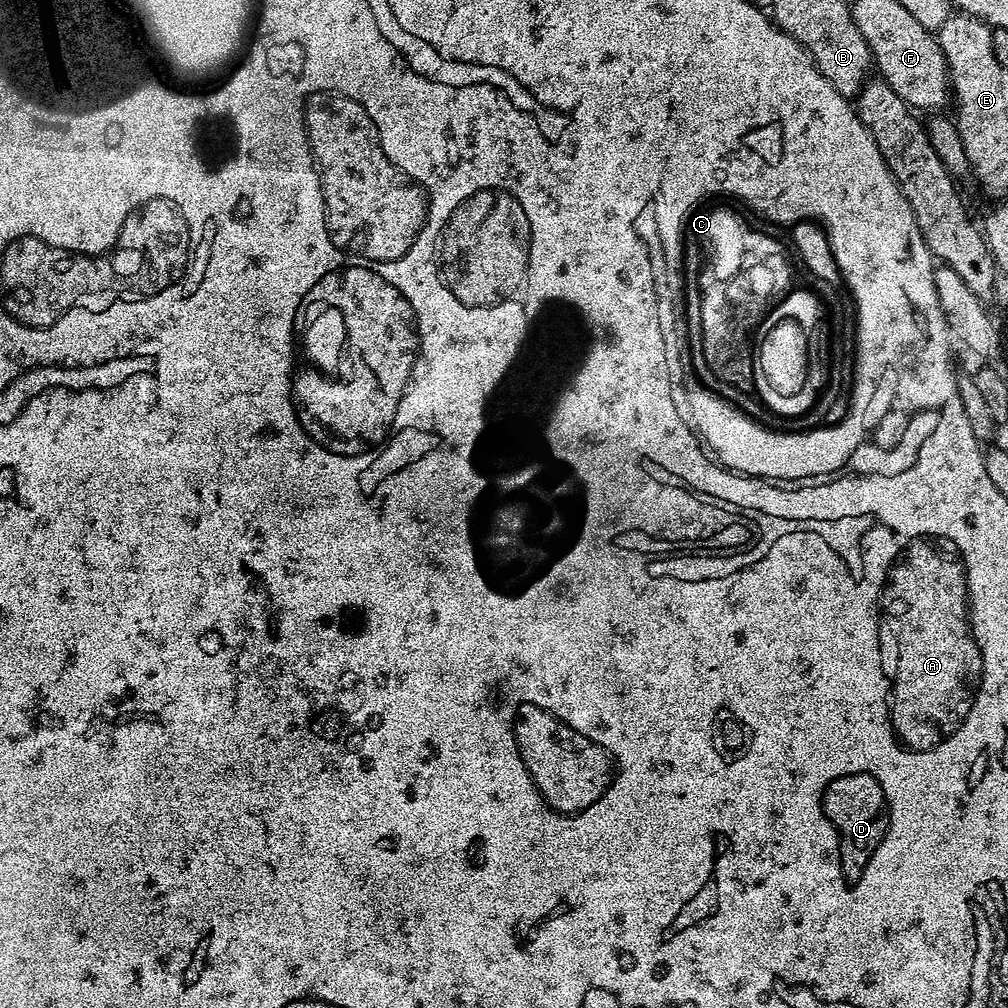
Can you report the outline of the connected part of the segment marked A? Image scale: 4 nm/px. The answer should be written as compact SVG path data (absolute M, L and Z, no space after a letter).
M943 538L914 540L904 549L900 559L893 564L888 572L888 580L884 584L884 591L880 594L880 649L882 650L882 662L890 673L892 729L896 732L900 743L911 748L913 752L927 752L930 748L943 745L949 736L953 736L964 725L964 719L968 717L972 703L976 701L976 690L980 687L980 675L984 671L982 670L982 654L978 650L970 627L969 600L970 572L966 567L965 557L953 540Z

